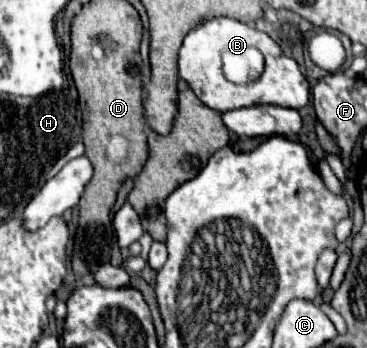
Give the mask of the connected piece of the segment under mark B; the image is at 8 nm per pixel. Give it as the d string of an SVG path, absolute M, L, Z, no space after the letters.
M233 18L207 20L185 36L179 52L179 76L205 106L217 112L257 104L299 110L309 102L309 82L299 64L285 56L265 32Z

